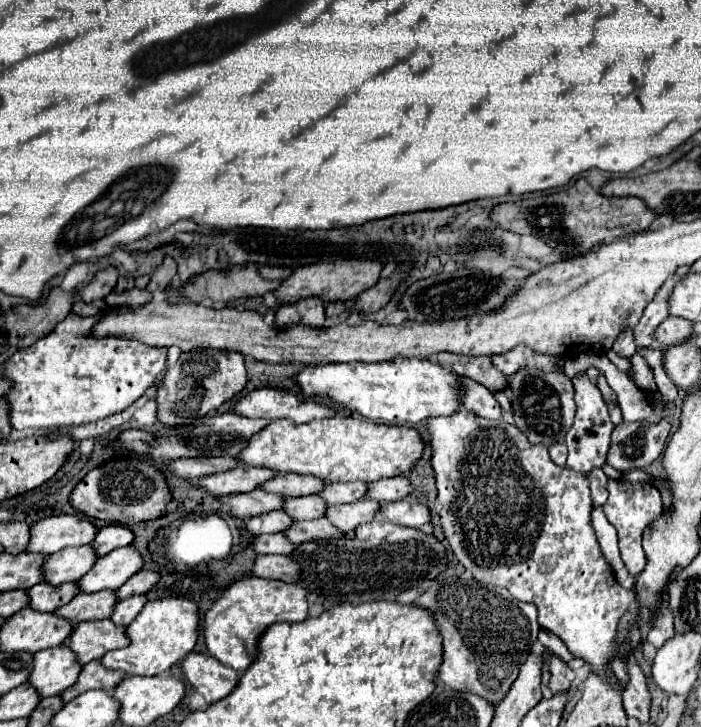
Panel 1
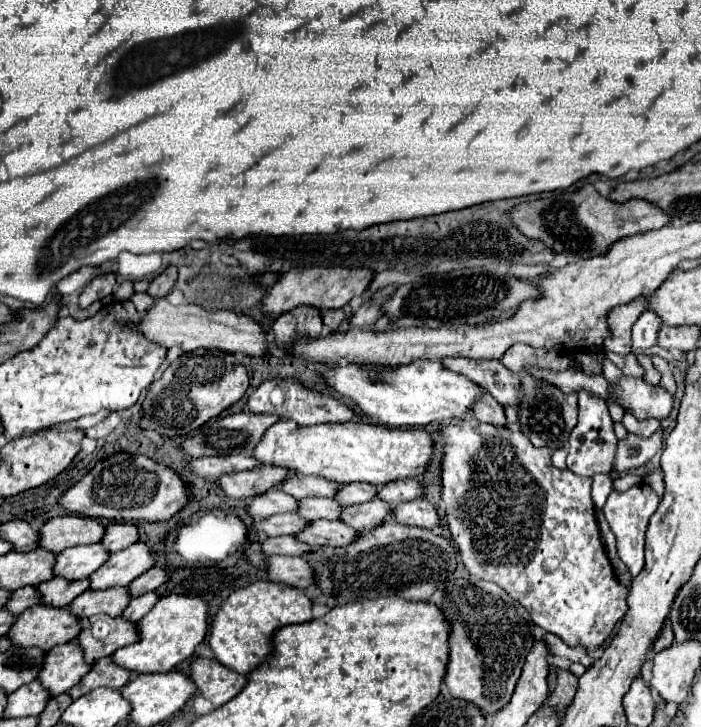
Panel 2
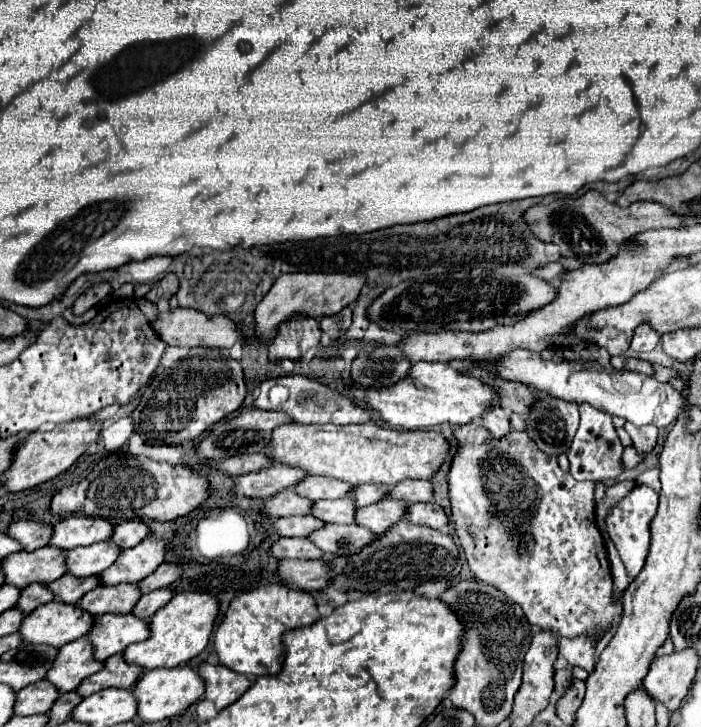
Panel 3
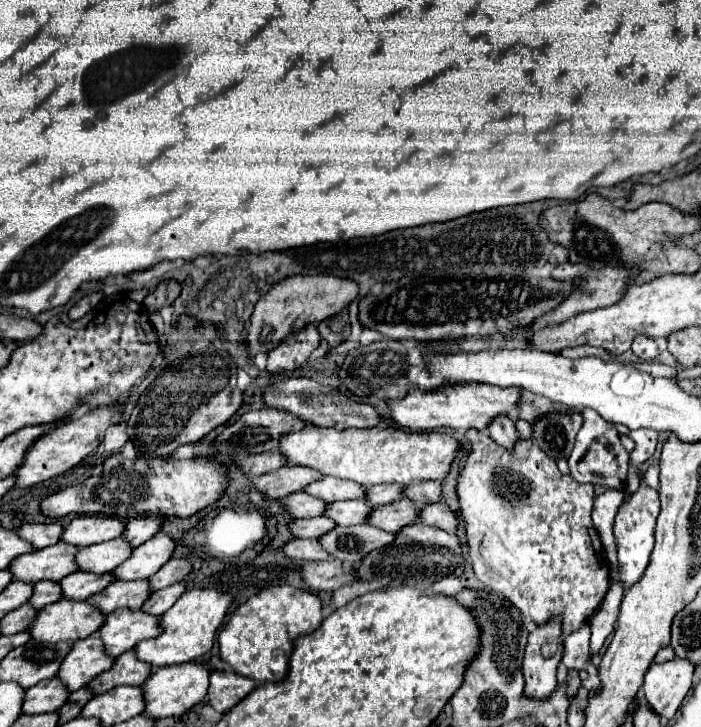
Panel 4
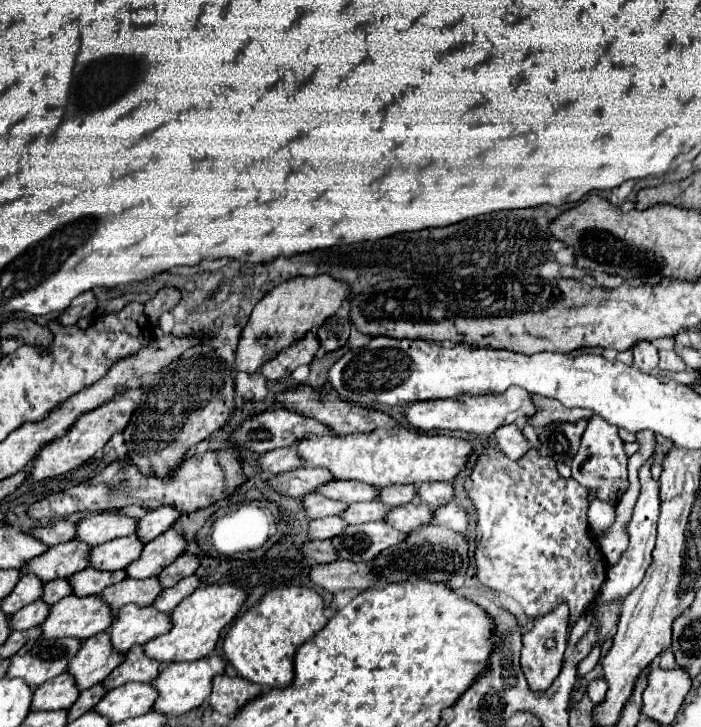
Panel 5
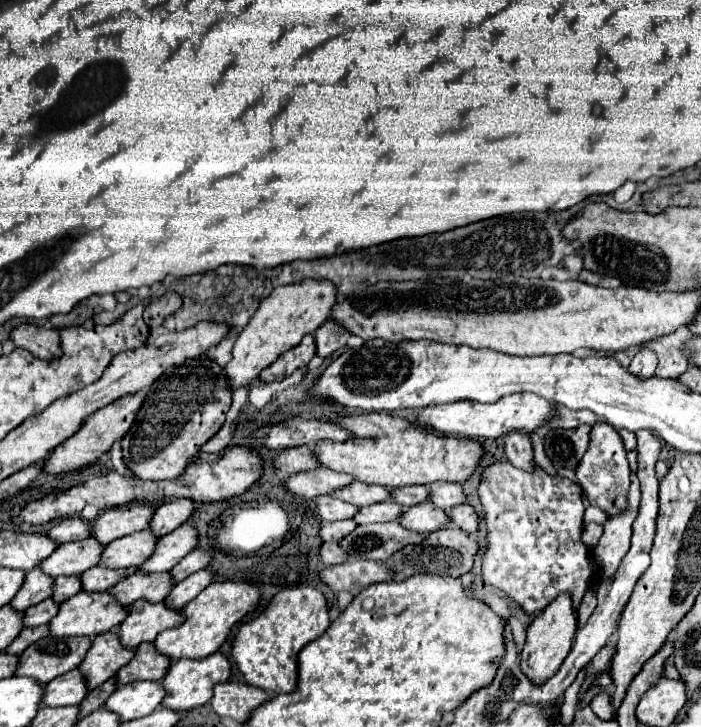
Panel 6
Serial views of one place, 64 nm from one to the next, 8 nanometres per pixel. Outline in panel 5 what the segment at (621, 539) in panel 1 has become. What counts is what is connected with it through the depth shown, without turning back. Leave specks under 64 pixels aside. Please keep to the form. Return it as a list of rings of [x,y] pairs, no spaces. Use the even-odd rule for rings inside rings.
[[[646,462],[642,468],[640,468],[640,484],[642,484],[642,490],[640,490],[640,496],[638,496],[638,502],[634,506],[634,514],[626,526],[626,532],[628,532],[628,548],[622,552],[620,560],[608,570],[608,576],[606,576],[606,582],[598,594],[598,602],[608,602],[608,600],[614,600],[614,598],[624,598],[628,592],[632,592],[636,588],[636,584],[644,578],[648,566],[650,566],[650,558],[652,558],[652,550],[654,550],[654,540],[656,540],[656,522],[658,522],[658,514],[660,514],[660,498],[658,498],[658,482],[652,480],[650,476],[650,462]]]

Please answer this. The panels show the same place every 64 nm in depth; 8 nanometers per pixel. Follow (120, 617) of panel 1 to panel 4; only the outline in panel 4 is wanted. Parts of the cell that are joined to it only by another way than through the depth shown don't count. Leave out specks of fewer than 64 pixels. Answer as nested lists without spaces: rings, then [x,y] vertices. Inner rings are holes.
[[[172,584],[168,588],[156,590],[148,596],[148,600],[144,602],[144,606],[140,610],[146,614],[152,614],[152,616],[160,616],[160,614],[164,614],[164,610],[168,610],[176,602],[176,598],[182,592],[184,592],[184,584]]]

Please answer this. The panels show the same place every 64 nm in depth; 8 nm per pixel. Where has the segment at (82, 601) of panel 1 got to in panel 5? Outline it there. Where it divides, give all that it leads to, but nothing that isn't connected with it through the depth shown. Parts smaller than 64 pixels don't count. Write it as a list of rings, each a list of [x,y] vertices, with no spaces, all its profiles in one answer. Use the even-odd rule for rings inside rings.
[[[124,578],[122,582],[104,588],[100,598],[110,606],[112,612],[116,612],[120,610],[120,606],[126,606],[126,604],[136,604],[140,608],[150,606],[160,594],[160,590],[162,588],[156,582],[156,578],[144,578],[144,580]]]

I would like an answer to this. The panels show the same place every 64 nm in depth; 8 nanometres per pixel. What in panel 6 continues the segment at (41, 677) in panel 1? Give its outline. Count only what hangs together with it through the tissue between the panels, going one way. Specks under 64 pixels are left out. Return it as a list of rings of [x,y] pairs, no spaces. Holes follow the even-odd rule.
[[[116,630],[98,634],[92,640],[90,650],[86,652],[84,660],[80,662],[78,670],[82,672],[88,690],[100,686],[102,682],[106,682],[108,678],[112,678],[116,674],[116,670],[120,670],[122,666],[126,666],[132,658],[134,650],[124,650],[116,638]]]

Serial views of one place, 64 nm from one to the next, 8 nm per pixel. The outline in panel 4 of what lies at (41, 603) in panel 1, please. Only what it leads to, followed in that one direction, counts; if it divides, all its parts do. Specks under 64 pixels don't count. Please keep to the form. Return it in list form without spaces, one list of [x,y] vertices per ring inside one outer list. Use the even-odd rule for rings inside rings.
[[[72,572],[70,576],[62,578],[58,584],[62,588],[62,598],[70,600],[86,600],[94,592],[100,592],[104,586],[114,582],[114,576],[110,574],[84,574],[84,572]]]

